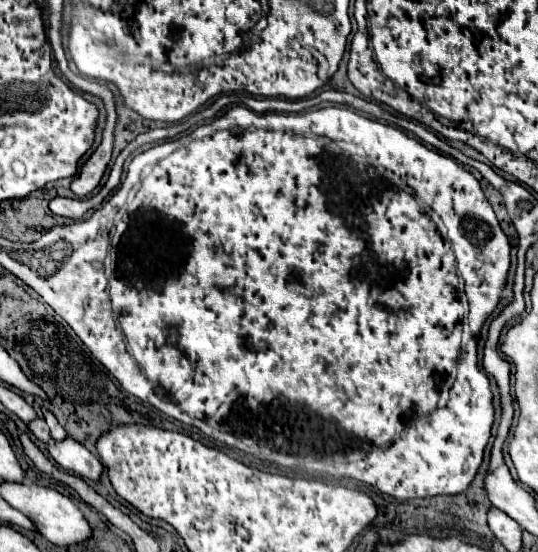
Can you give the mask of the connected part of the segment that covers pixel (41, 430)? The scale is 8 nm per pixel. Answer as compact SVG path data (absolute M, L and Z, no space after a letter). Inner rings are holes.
M38 417L38 419L30 421L30 423L28 423L28 429L30 429L30 431L32 431L32 435L34 435L36 439L40 439L40 441L48 441L48 439L50 439L48 425L46 425L46 421L44 421L42 417Z

